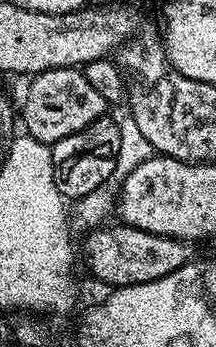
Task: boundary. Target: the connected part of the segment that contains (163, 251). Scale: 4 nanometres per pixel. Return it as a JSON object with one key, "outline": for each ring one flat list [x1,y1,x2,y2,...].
{"outline":[[124,222,116,223,98,226,86,235,89,237,85,240,85,264,95,279,122,288,128,284,155,282,155,278,163,278,171,270,179,270,179,266,189,263,190,245,186,241,144,232]]}

